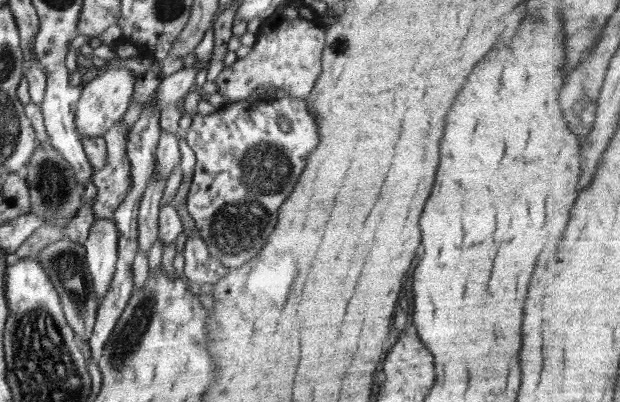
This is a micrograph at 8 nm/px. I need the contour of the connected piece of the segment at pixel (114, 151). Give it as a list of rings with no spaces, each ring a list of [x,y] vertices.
[[[121,120],[103,137],[107,145],[108,162],[94,176],[98,193],[92,203],[92,211],[96,219],[112,219],[116,208],[132,187],[130,162],[126,155],[129,131],[122,131],[120,127]]]

